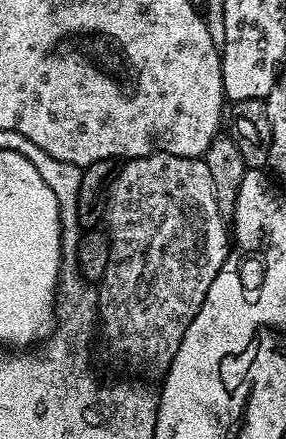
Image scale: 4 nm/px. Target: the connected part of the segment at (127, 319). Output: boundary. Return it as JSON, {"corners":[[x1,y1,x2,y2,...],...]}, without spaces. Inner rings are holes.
{"corners":[[155,151,148,156,136,156,125,161,126,164,117,169,116,175,109,181,106,193,106,218,105,227,110,237,110,261,108,270,104,270,98,289,98,318,100,321,100,332,106,335,106,344,118,356,143,356,146,360,154,360,159,370,169,368,176,350,180,350,180,342,204,298,208,294,208,286,216,282,216,274,220,274,220,266,224,266,226,255,230,252,232,243,228,235,227,221,220,214,216,206,216,190,212,186,212,174,208,174,208,166,205,159,184,158,176,154]]}

